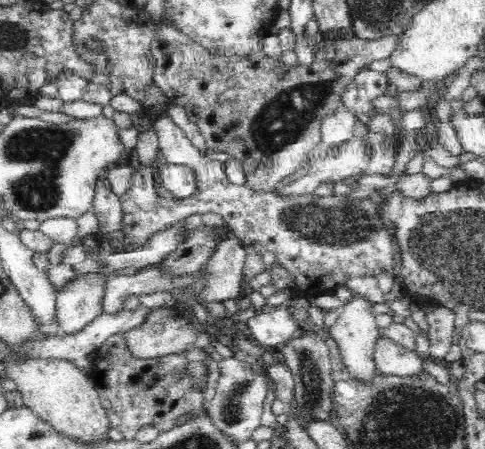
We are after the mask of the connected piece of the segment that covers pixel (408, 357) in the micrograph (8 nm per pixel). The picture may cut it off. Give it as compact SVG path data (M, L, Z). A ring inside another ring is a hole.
M385 336L379 337L374 347L376 369L382 375L394 377L418 377L426 372L424 358L416 351L410 351L392 343Z

